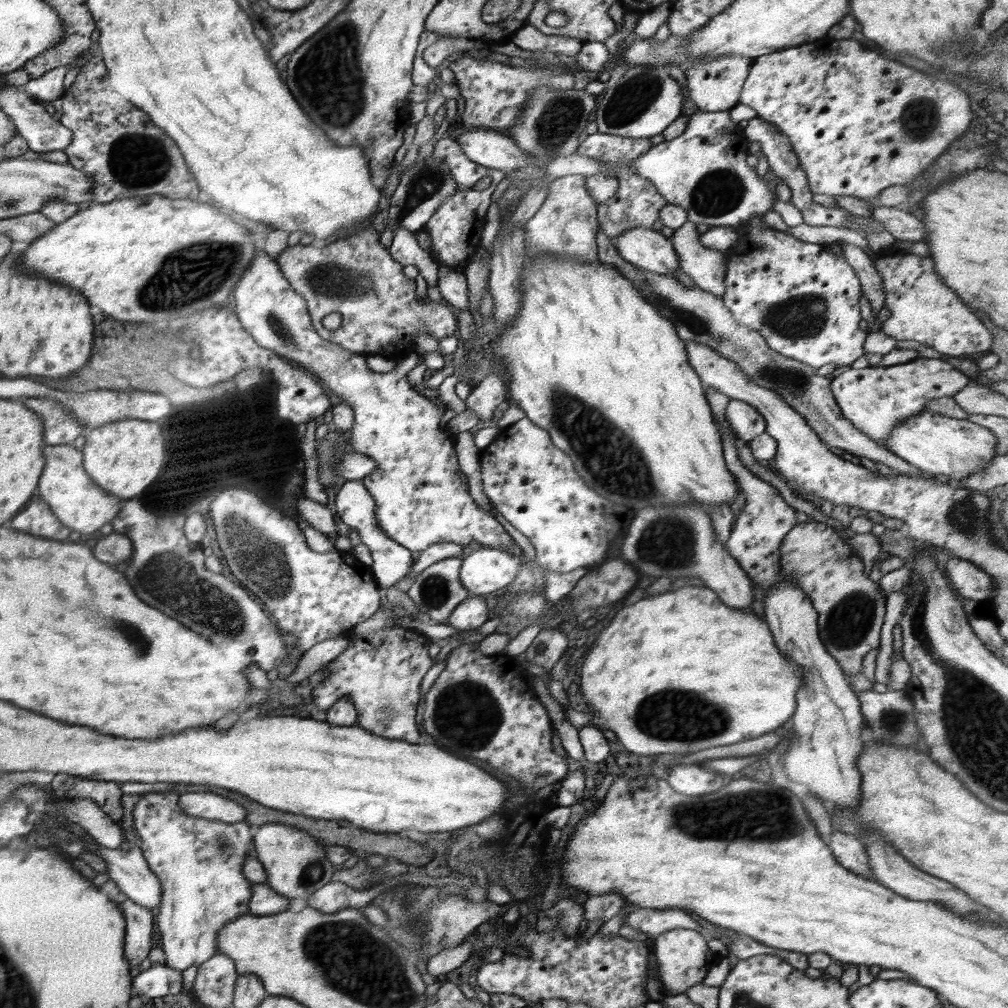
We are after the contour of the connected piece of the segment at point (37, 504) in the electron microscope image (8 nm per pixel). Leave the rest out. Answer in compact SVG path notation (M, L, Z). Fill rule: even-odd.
M36 498L35 502L30 504L30 508L22 512L22 516L14 516L10 526L32 536L54 538L54 540L64 540L70 536L62 534L64 524L58 520L50 505L41 498Z

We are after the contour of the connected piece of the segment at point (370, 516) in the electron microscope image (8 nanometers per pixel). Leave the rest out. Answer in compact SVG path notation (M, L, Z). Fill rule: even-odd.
M362 479L353 481L346 480L341 488L338 488L334 506L336 506L337 514L341 516L342 522L348 527L354 528L358 532L361 542L370 549L373 560L371 567L375 574L375 580L378 581L381 587L402 580L410 572L410 568L412 568L412 564L415 561L412 556L412 551L400 546L398 542L390 540L378 528L378 524L374 520L374 507L376 507L376 504L363 488Z

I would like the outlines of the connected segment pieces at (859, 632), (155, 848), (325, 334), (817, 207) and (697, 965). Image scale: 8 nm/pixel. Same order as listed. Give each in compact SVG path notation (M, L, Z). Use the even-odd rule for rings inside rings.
M808 520L796 524L786 534L780 544L781 572L792 575L792 581L806 591L812 606L816 609L818 618L819 638L824 648L838 662L842 672L847 675L859 674L862 671L864 656L872 649L879 647L881 640L881 628L885 620L886 594L882 592L877 581L877 576L864 574L861 557L846 544L843 538L829 524L816 520Z
M151 792L150 794L140 796L140 799L132 808L132 818L134 818L132 828L140 835L140 840L142 841L140 850L145 854L145 860L148 862L150 870L154 871L154 874L160 879L160 885L162 885L162 903L160 903L159 906L160 911L157 916L156 924L158 924L158 930L160 932L159 942L161 942L161 948L165 954L163 964L183 972L186 968L194 964L199 966L203 964L203 962L206 962L211 956L214 956L217 953L218 932L220 932L226 924L230 924L232 920L236 920L238 916L244 916L250 913L248 906L250 904L250 898L252 897L252 883L246 879L244 873L242 873L242 869L244 862L254 853L253 841L255 831L252 830L251 826L246 821L226 823L216 819L206 819L188 815L186 811L182 811L180 805L178 805L178 800L180 800L180 794L176 794L176 792L166 792L166 794L154 794L154 792Z
M366 228L354 235L351 235L350 237L346 237L346 239L332 241L328 245L320 241L303 241L295 244L294 246L287 246L284 251L274 260L276 260L278 265L280 265L280 272L282 275L284 275L284 278L288 279L290 287L292 287L298 294L302 295L304 300L306 300L306 308L310 313L311 323L322 339L338 343L338 345L344 347L349 352L356 352L357 354L363 354L367 356L382 355L385 357L390 357L393 361L397 362L398 360L401 360L402 357L415 352L416 335L418 335L420 331L424 331L424 333L430 333L430 335L434 335L436 339L440 340L444 336L450 336L454 334L458 327L458 323L455 311L450 310L450 305L445 301L441 302L440 304L436 304L428 297L428 295L426 296L426 300L418 300L418 292L416 290L415 281L404 276L404 272L402 272L404 266L390 256L389 250L379 241L379 238L380 235L373 228ZM331 312L340 312L340 314L342 314L341 325L334 331L328 330L322 326L322 318L324 318L324 316L328 316L328 314Z
M756 116L748 120L748 125L745 128L744 137L755 147L761 151L765 157L768 157L769 172L773 176L777 176L780 180L784 180L791 189L791 199L789 202L794 204L800 214L802 214L803 223L808 226L835 226L848 227L848 221L854 217L848 210L836 206L822 206L820 201L813 200L813 193L811 192L806 178L805 172L800 168L800 163L796 154L793 152L792 144L786 134L779 130L775 124L761 119Z
M677 928L663 932L658 938L652 940L652 951L656 954L658 973L664 988L672 995L685 993L694 984L702 984L708 974L706 962L715 959L712 957L708 938L700 936L696 930Z

